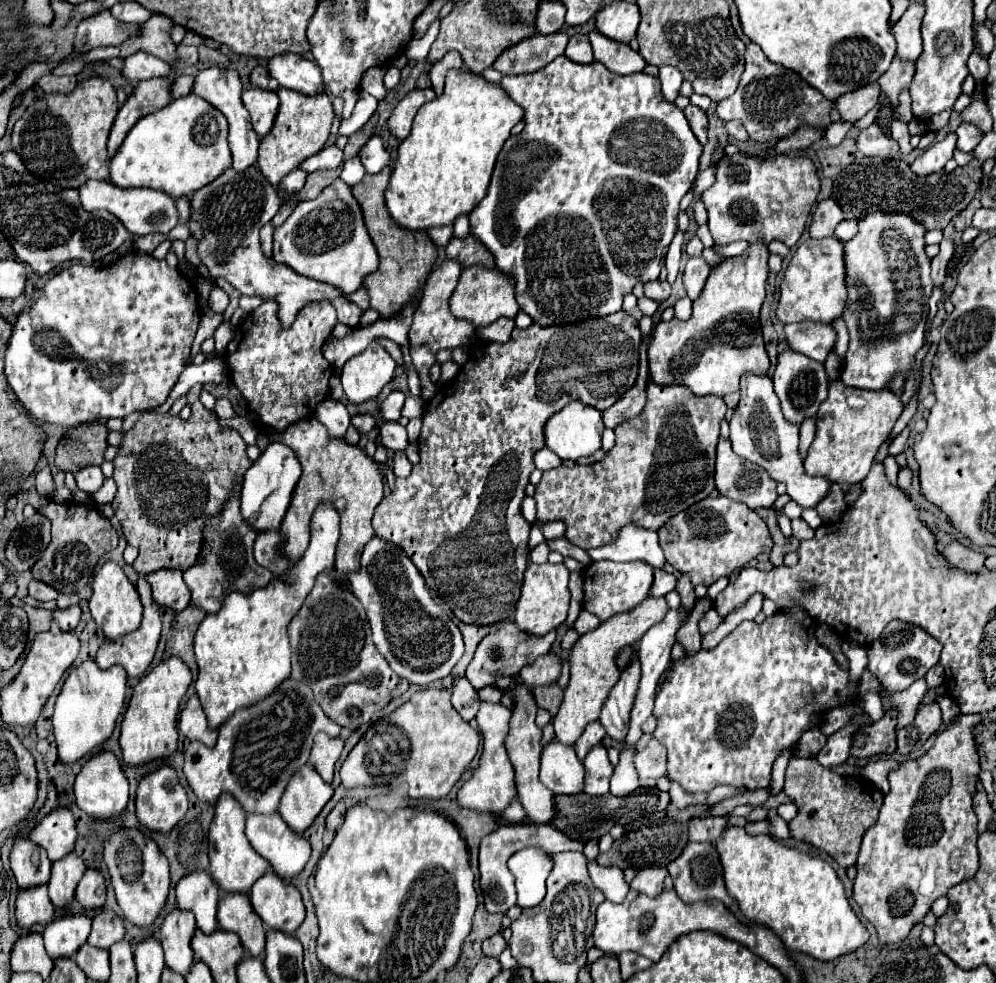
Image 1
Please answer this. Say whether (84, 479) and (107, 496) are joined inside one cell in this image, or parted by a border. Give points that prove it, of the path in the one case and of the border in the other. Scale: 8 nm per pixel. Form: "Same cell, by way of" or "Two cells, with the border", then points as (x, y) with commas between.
Two cells, with the border (91, 497), (95, 493), (97, 493), (97, 491), (99, 491), (99, 489), (103, 486), (103, 483), (106, 481), (106, 478)

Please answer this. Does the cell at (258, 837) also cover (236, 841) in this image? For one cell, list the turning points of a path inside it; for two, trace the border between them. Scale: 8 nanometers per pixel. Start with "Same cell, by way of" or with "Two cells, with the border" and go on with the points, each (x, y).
Two cells, with the border (246, 816), (245, 835), (251, 847), (263, 859), (266, 859), (266, 862), (270, 863), (271, 869)

